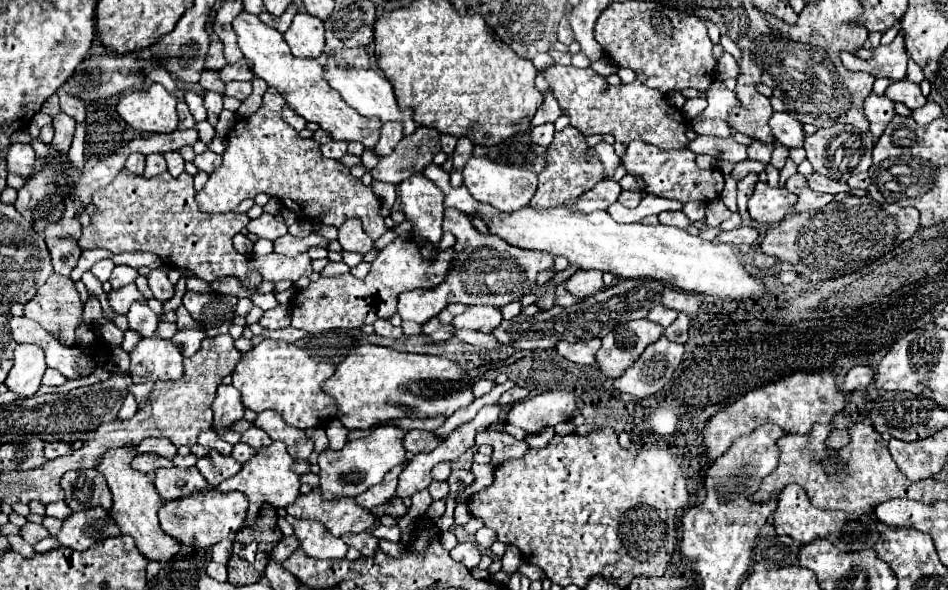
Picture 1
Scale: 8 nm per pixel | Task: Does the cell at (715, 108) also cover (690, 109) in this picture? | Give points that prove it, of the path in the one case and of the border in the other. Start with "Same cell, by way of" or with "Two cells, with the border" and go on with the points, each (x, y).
Two cells, with the border (690, 122), (699, 113), (701, 113), (701, 111), (704, 111), (706, 109), (706, 106), (708, 105), (706, 98)

